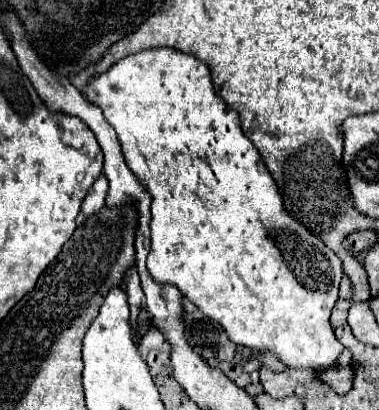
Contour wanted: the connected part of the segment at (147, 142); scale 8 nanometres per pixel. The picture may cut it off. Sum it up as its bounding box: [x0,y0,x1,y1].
[84,46,344,370]

